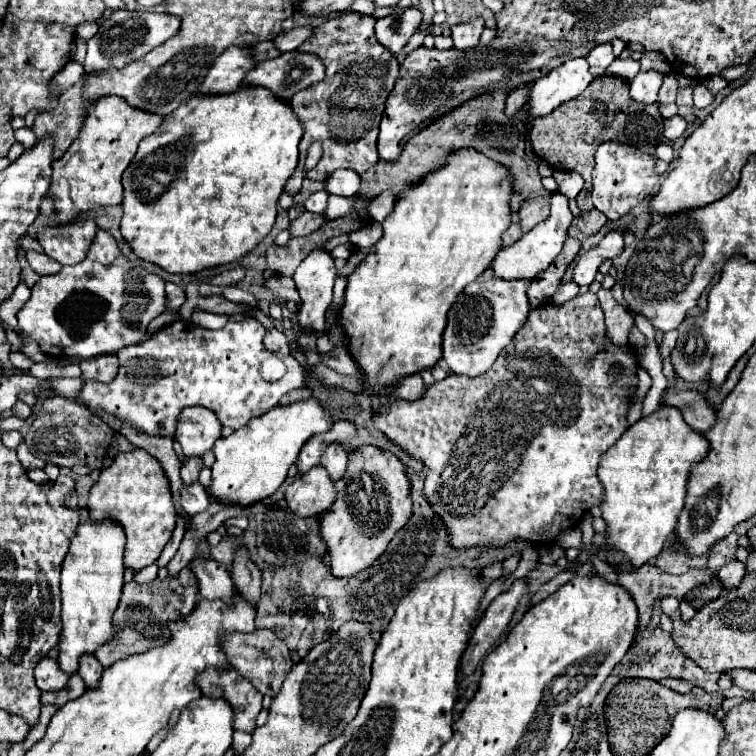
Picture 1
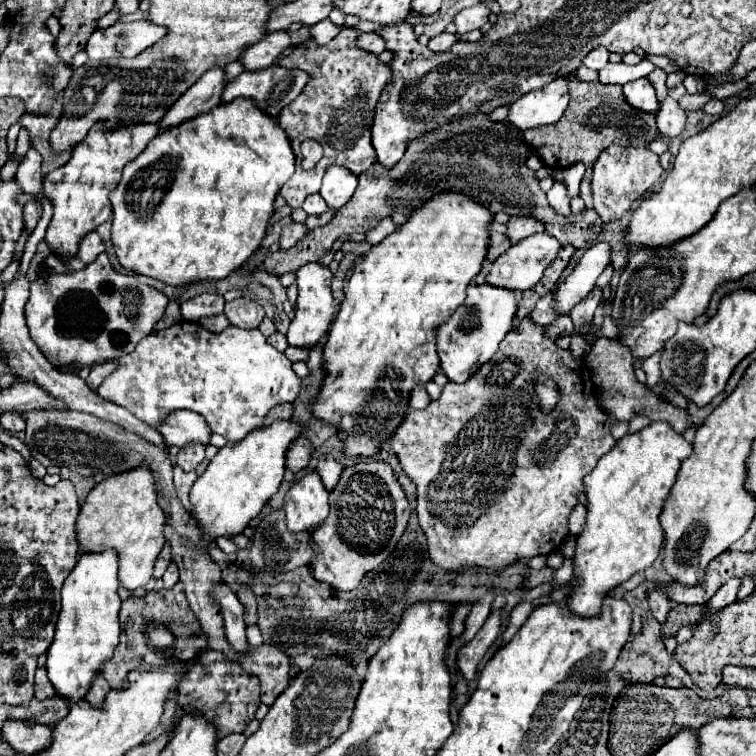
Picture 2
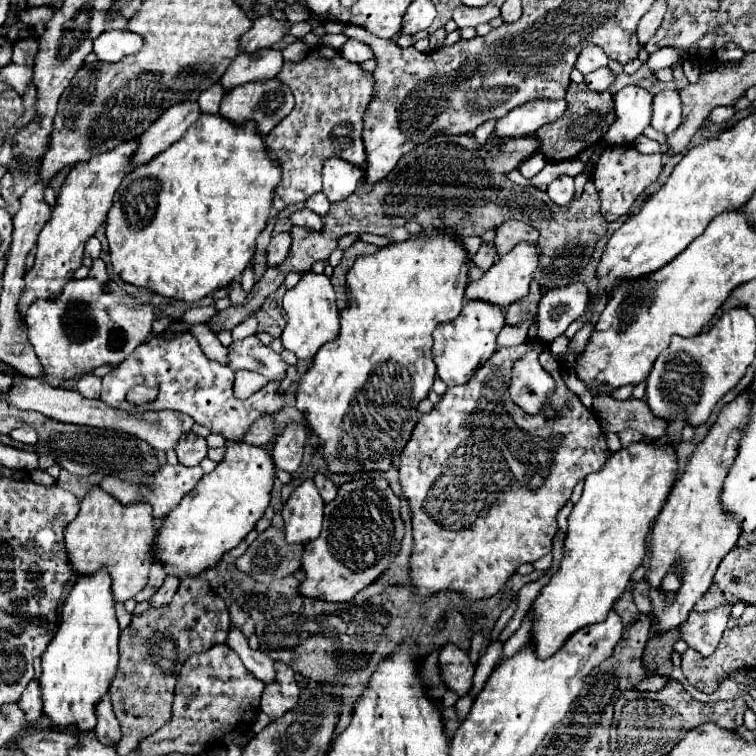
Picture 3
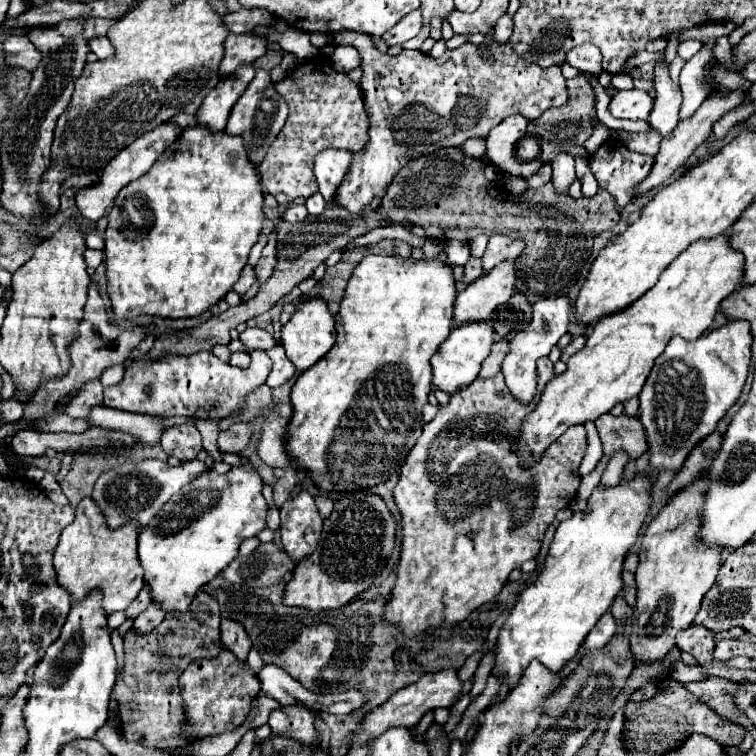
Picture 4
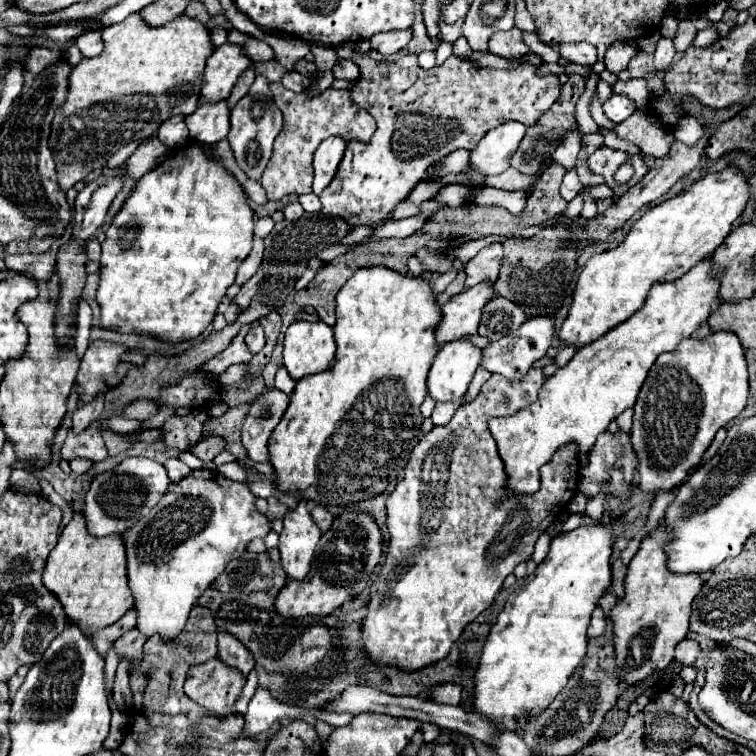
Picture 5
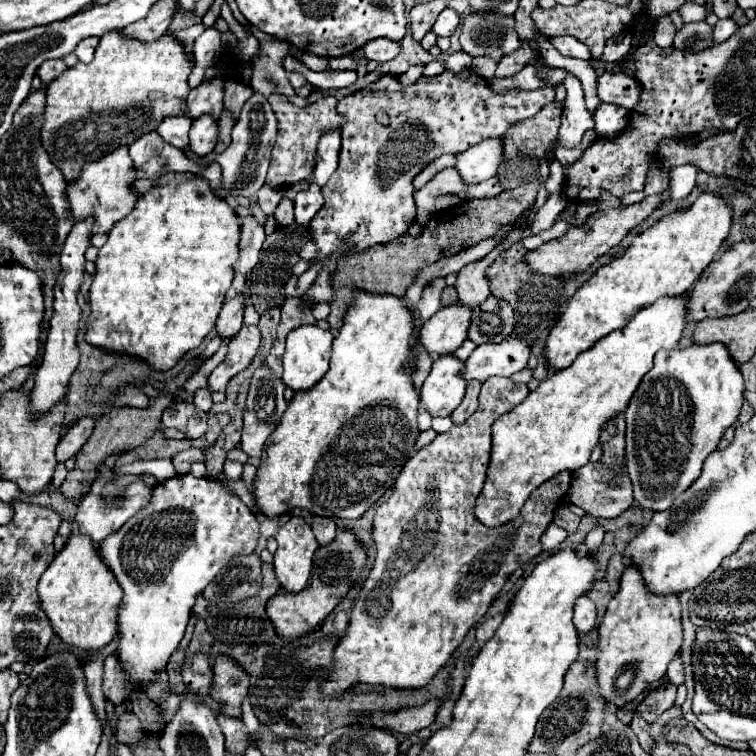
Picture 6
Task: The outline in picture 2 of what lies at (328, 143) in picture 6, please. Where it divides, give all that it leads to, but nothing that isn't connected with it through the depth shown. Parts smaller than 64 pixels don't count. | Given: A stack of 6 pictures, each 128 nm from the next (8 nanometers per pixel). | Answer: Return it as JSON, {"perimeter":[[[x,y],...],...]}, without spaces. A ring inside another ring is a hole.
{"perimeter":[[[330,166],[324,174],[320,194],[330,208],[337,210],[352,198],[356,186],[358,186],[356,174],[344,166]]]}

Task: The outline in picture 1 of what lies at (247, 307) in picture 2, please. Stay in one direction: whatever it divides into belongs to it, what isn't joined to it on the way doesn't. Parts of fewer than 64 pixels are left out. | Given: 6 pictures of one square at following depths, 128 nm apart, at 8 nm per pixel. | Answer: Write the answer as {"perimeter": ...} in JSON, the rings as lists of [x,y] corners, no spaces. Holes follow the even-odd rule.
{"perimeter":[[[196,308],[196,310],[192,312],[190,320],[192,320],[194,324],[198,324],[198,326],[208,328],[208,330],[218,330],[218,328],[222,328],[222,326],[228,322],[228,316],[224,316],[224,314],[212,314],[212,312],[206,312],[206,310]]]}

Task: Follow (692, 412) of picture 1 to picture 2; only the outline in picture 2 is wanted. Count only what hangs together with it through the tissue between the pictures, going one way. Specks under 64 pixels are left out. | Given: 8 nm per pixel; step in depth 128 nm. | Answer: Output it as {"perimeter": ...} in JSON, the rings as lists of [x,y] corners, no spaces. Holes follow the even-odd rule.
{"perimeter":[[[600,338],[592,346],[592,350],[590,350],[588,358],[586,358],[586,364],[592,370],[592,378],[594,378],[594,384],[596,384],[596,390],[598,390],[600,406],[606,412],[610,412],[612,416],[616,416],[618,420],[630,420],[634,414],[646,414],[650,420],[666,420],[666,422],[670,422],[672,428],[676,432],[680,432],[680,434],[694,428],[688,410],[682,410],[682,408],[674,406],[670,400],[658,396],[654,390],[650,390],[648,386],[644,386],[644,384],[640,384],[636,380],[632,362],[634,362],[634,358],[632,358],[630,348],[620,344],[614,338]]]}

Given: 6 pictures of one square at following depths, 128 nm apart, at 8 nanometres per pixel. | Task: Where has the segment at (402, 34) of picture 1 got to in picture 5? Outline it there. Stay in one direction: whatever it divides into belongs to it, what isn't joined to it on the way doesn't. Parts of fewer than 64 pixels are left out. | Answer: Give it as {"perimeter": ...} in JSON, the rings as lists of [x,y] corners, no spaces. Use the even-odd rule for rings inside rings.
{"perimeter":[[[340,60],[334,68],[332,68],[334,78],[348,78],[348,80],[356,80],[358,78],[358,66],[352,60]]]}

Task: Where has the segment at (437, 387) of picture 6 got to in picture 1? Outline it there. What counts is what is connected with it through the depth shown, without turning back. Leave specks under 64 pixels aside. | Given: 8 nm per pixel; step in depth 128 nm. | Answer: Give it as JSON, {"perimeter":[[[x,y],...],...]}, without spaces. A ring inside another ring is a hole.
{"perimeter":[[[492,278],[490,284],[474,282],[472,290],[466,288],[448,310],[448,324],[444,330],[442,358],[454,374],[478,376],[488,372],[498,354],[512,342],[516,332],[526,324],[530,302],[526,296],[528,280],[500,280]]]}

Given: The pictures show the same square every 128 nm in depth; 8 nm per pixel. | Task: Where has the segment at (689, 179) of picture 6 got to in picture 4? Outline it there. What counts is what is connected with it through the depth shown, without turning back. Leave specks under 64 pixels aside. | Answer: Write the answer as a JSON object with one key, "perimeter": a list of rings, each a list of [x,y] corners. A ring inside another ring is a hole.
{"perimeter":[[[708,40],[702,46],[702,50],[684,64],[680,72],[680,90],[684,96],[682,110],[680,110],[682,118],[692,116],[698,110],[698,106],[706,100],[706,96],[710,94],[710,86],[704,80],[704,66],[712,60],[712,54],[710,54],[712,42],[714,40]]]}

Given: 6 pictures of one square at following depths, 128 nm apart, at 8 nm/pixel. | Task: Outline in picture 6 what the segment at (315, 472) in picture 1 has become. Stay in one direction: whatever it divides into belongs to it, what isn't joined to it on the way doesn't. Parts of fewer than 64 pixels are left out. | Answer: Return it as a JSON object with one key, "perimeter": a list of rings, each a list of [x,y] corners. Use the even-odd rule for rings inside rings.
{"perimeter":[[[292,516],[282,528],[276,532],[278,550],[274,554],[276,578],[288,592],[300,592],[306,588],[312,558],[318,548],[314,532],[310,524],[300,516]]]}

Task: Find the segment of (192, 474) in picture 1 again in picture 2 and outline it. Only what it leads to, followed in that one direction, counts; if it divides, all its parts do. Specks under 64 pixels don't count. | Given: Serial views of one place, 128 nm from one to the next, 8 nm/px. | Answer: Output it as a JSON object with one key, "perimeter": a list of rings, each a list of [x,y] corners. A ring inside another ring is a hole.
{"perimeter":[[[198,442],[182,448],[182,450],[178,452],[178,456],[176,456],[176,464],[178,464],[184,472],[194,470],[202,460],[204,460],[204,446],[198,444]]]}

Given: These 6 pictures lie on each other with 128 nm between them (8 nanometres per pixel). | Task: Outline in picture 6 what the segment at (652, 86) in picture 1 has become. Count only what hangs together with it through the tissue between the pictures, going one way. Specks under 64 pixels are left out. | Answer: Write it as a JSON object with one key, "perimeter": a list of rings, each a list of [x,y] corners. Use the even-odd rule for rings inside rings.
{"perimeter":[[[600,104],[598,110],[594,112],[594,122],[596,122],[594,130],[600,138],[616,138],[628,126],[628,116],[630,112],[622,106]]]}

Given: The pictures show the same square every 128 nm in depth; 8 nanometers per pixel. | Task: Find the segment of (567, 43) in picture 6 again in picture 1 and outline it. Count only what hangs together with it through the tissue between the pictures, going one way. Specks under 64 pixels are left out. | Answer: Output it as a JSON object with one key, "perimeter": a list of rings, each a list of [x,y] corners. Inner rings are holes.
{"perimeter":[[[604,42],[598,44],[590,54],[588,54],[588,62],[590,66],[600,66],[600,68],[608,68],[614,62],[614,54],[612,54],[612,44]]]}

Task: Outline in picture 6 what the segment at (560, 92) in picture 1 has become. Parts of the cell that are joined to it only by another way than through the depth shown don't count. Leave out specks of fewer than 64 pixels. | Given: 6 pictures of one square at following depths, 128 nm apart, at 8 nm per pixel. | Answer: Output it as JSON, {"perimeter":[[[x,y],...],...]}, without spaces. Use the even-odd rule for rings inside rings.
{"perimeter":[[[498,136],[494,140],[484,140],[484,144],[476,144],[462,152],[456,162],[462,180],[468,184],[478,184],[496,176],[500,164],[504,162],[502,146],[504,142]]]}

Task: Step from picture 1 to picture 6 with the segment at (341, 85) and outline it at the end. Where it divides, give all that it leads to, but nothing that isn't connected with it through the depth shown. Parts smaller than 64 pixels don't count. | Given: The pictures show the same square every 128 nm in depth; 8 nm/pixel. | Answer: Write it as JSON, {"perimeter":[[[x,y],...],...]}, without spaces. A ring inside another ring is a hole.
{"perimeter":[[[272,94],[268,96],[268,102],[278,118],[278,138],[272,150],[272,162],[268,168],[266,184],[270,188],[286,188],[298,182],[306,182],[314,172],[314,156],[318,140],[328,130],[340,130],[342,128],[342,116],[336,112],[338,100],[334,96],[324,96],[322,100],[316,100],[314,104],[306,108],[298,108],[290,102],[284,94]]]}

